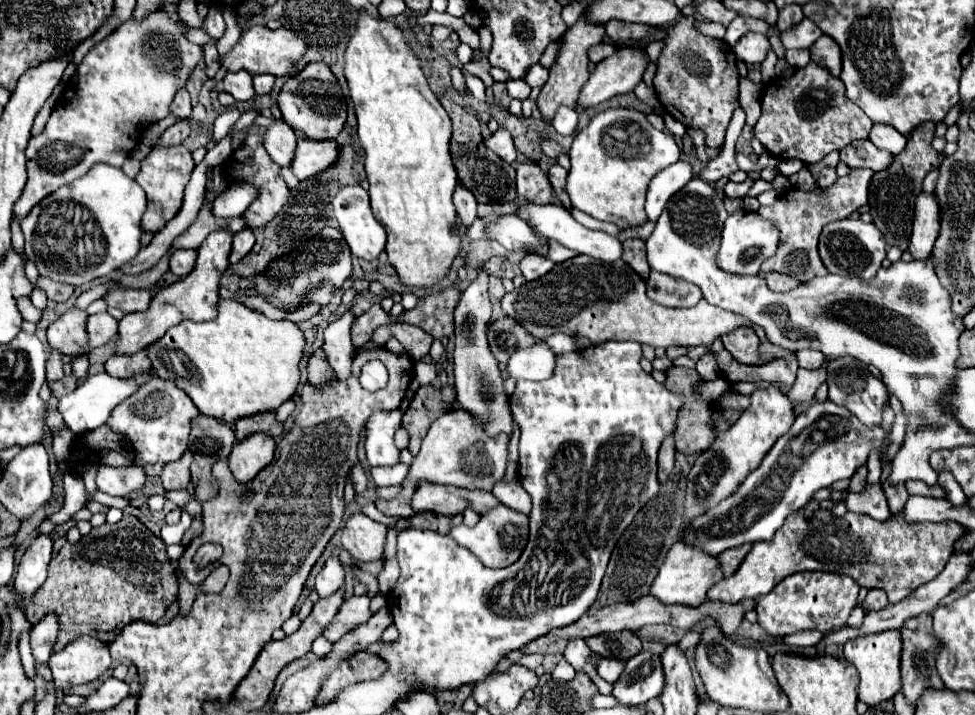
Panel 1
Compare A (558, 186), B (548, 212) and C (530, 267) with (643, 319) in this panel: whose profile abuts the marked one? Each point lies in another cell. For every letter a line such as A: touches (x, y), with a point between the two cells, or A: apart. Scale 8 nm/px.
A: apart
B: touches (598, 259)
C: touches (542, 275)

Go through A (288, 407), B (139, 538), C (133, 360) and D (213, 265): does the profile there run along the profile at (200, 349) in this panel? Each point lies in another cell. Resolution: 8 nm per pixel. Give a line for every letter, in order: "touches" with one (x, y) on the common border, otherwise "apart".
A: touches (283, 402)
B: apart
C: touches (148, 358)
D: touches (185, 320)

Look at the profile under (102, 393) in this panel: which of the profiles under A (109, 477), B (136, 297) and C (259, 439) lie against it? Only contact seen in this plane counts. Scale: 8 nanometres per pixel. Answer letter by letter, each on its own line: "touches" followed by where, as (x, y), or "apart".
A: apart
B: apart
C: apart

